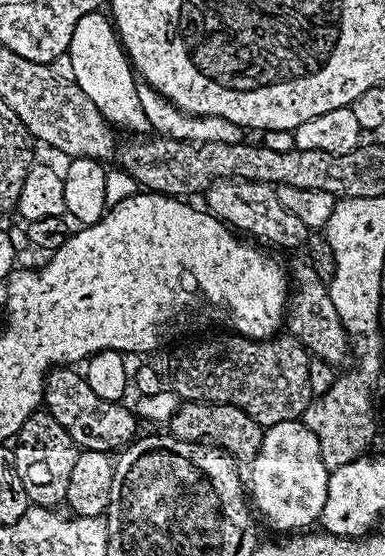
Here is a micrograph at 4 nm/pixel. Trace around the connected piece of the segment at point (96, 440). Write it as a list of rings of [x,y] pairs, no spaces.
[[[59,366],[46,373],[45,411],[56,418],[56,422],[60,422],[64,430],[68,430],[79,449],[114,454],[131,443],[135,439],[134,431],[137,430],[139,421],[135,413],[124,405],[125,403],[105,400],[92,394],[92,386],[88,386],[85,375],[73,367]]]

